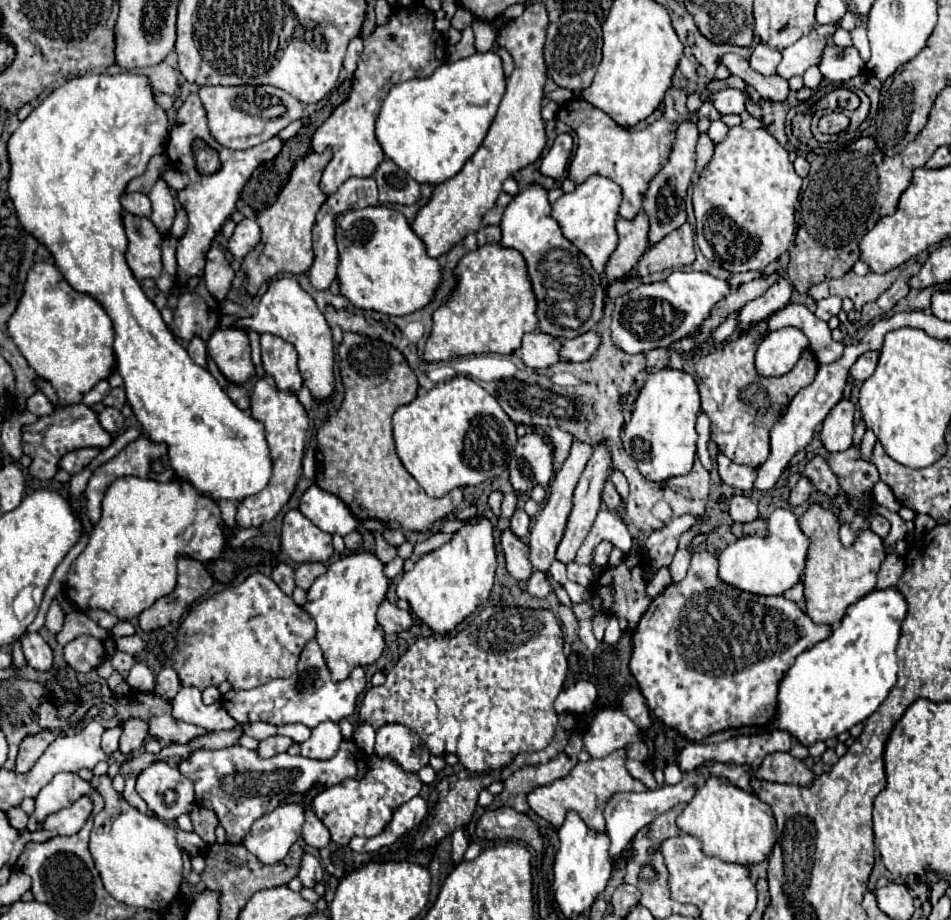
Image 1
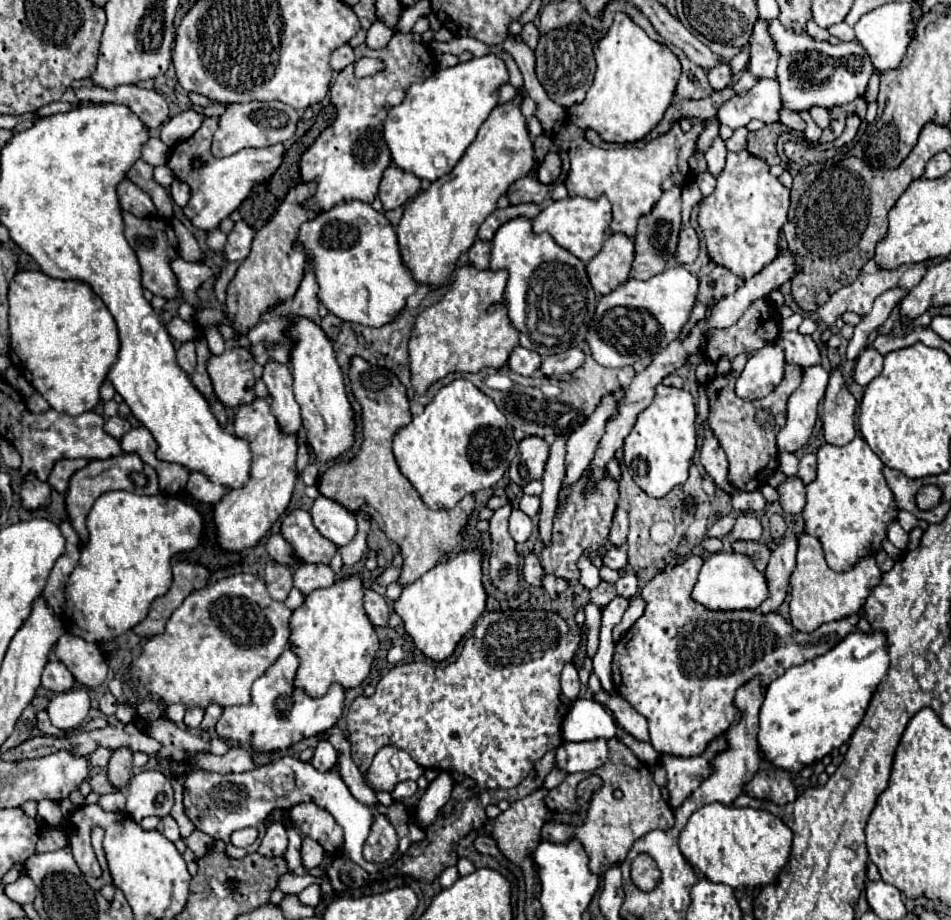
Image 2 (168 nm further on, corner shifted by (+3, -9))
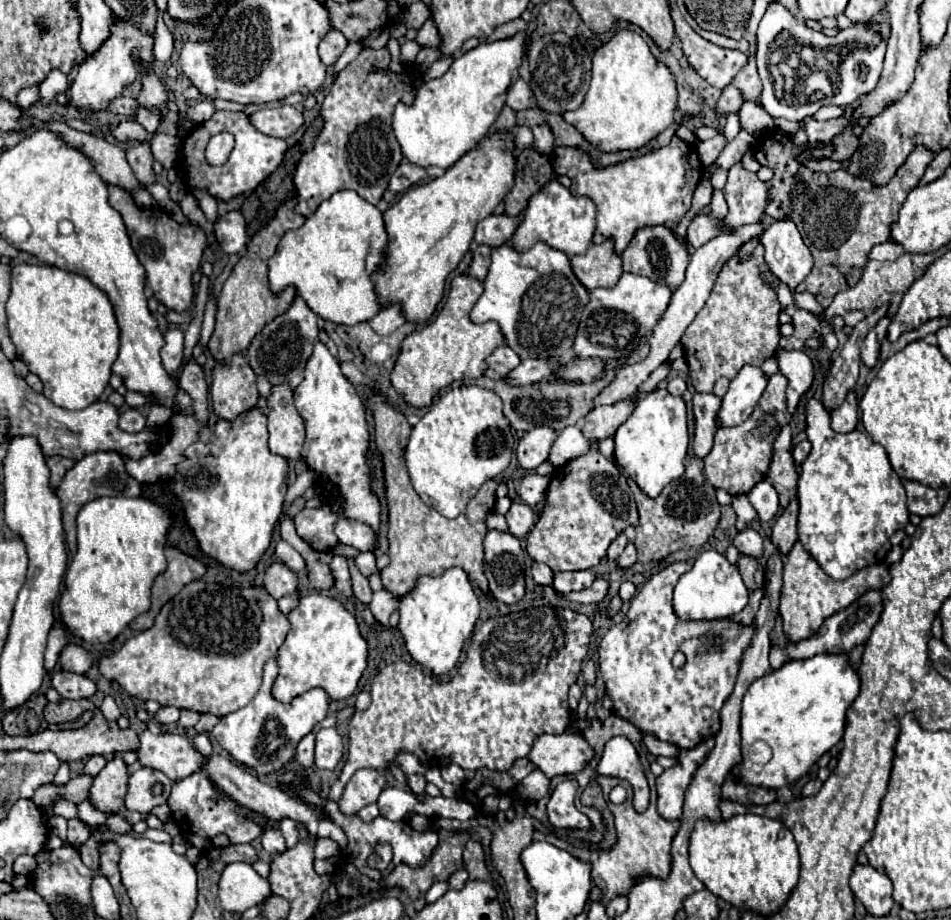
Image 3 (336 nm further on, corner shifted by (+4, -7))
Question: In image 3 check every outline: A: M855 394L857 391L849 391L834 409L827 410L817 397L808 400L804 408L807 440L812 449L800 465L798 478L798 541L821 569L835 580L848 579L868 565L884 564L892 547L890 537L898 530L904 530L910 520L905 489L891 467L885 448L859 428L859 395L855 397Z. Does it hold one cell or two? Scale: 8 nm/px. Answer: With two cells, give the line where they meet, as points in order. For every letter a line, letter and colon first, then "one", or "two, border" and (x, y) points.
A: two, border (828, 410), (829, 425), (836, 432), (849, 432), (856, 427), (858, 428)

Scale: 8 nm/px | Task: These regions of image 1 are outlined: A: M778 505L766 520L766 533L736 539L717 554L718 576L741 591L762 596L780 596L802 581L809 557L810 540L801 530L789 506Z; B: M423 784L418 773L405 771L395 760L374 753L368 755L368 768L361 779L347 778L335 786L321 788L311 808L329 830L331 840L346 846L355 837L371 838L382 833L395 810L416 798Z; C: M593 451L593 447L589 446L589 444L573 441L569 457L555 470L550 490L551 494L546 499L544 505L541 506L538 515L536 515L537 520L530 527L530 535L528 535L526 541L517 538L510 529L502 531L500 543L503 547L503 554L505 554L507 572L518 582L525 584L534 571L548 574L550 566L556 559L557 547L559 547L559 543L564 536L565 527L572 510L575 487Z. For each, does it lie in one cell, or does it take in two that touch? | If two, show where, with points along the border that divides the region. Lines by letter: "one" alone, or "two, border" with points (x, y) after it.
A: one
B: one
C: two, border (526, 540), (528, 562), (533, 571)

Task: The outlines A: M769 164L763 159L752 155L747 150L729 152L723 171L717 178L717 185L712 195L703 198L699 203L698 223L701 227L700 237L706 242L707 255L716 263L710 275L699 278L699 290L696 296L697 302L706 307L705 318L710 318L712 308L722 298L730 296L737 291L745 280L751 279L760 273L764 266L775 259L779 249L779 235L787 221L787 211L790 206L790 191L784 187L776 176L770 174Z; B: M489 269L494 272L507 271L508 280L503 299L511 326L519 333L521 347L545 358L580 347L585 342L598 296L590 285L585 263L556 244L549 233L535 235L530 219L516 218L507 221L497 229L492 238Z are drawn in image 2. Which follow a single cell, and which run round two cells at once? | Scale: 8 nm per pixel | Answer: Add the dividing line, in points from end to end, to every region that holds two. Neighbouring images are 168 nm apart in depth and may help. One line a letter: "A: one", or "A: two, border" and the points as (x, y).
A: two, border (716, 264), (725, 266), (744, 280)
B: one

